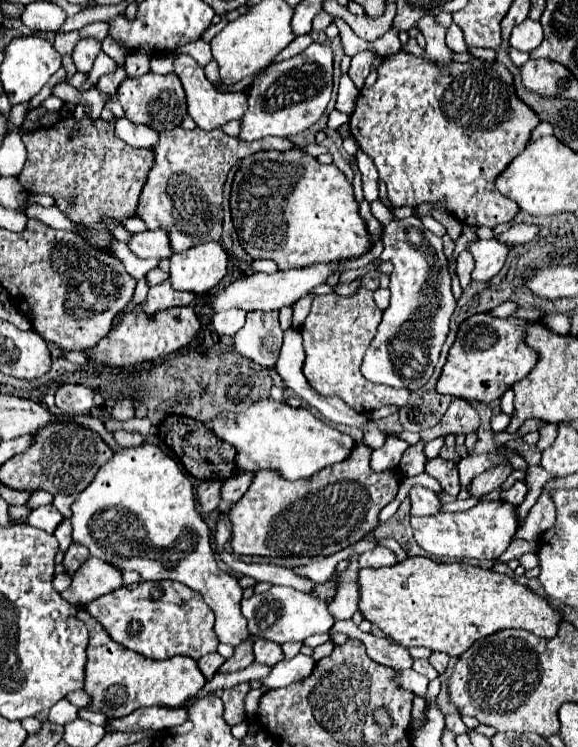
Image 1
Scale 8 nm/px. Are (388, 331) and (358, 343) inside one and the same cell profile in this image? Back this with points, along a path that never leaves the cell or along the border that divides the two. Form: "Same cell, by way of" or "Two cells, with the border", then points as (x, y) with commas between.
Two cells, with the border (383, 311), (378, 332), (364, 355), (360, 371), (372, 383), (387, 385), (396, 389), (409, 389), (411, 392)

